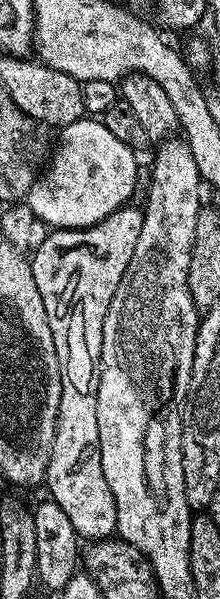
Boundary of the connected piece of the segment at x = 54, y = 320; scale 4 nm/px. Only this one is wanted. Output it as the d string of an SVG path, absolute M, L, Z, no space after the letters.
M123 206L90 227L50 230L43 245L39 245L31 255L35 285L39 285L39 297L43 297L43 309L47 309L47 321L51 325L55 349L61 362L61 400L57 432L49 458L47 488L53 494L50 495L52 502L58 503L63 513L67 513L78 536L85 541L110 538L117 529L115 497L111 497L111 485L107 485L107 477L103 477L103 461L99 453L99 416L95 413L95 405L97 386L101 380L99 368L103 321L107 317L111 297L115 297L115 289L119 289L119 281L123 281L123 273L127 273L127 265L131 265L135 244L143 229L145 212L140 206L133 206Z

